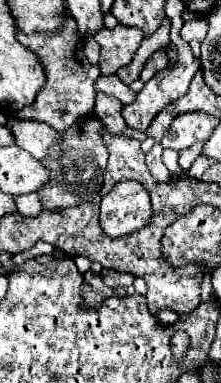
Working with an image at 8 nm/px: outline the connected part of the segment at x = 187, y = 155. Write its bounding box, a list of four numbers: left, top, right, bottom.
[178,143,204,171]

